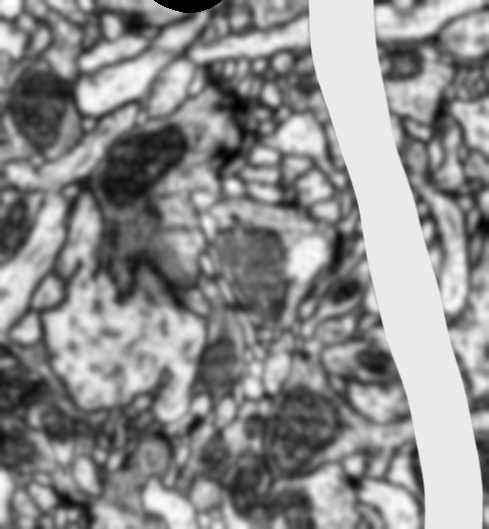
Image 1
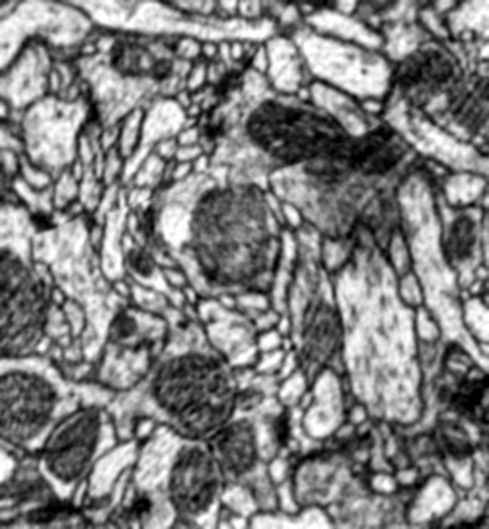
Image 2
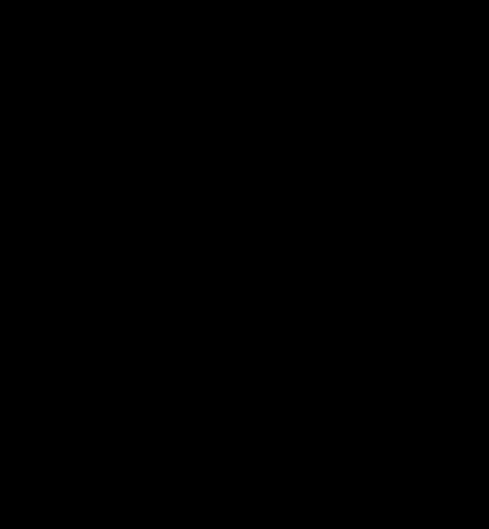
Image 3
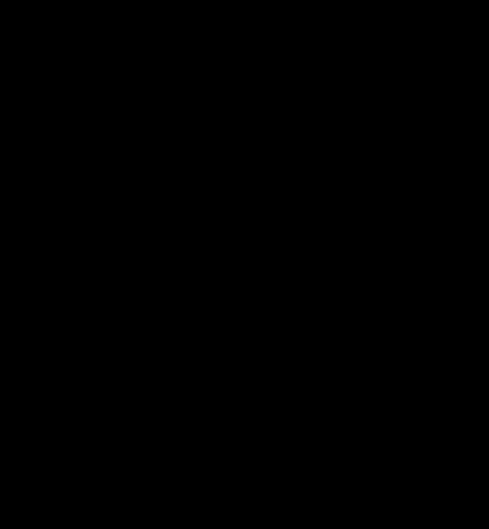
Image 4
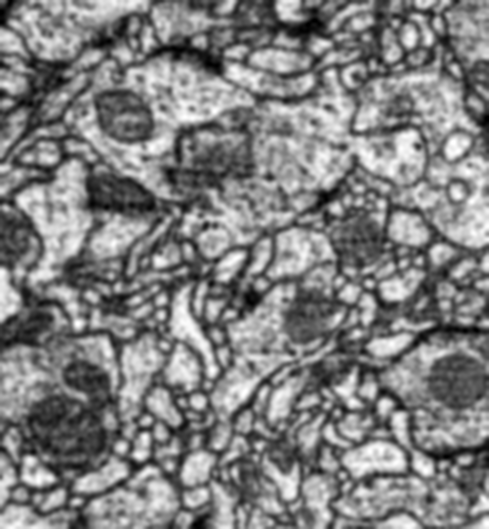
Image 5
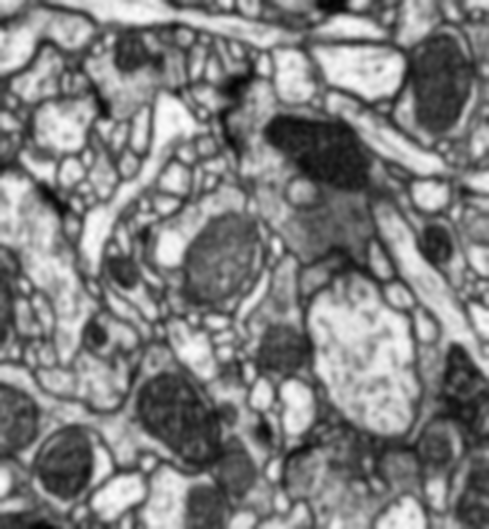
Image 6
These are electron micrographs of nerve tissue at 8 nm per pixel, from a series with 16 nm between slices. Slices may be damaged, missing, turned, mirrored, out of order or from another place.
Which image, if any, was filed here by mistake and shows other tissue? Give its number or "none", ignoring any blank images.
5

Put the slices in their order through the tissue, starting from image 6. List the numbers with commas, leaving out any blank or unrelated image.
6, 2, 1

